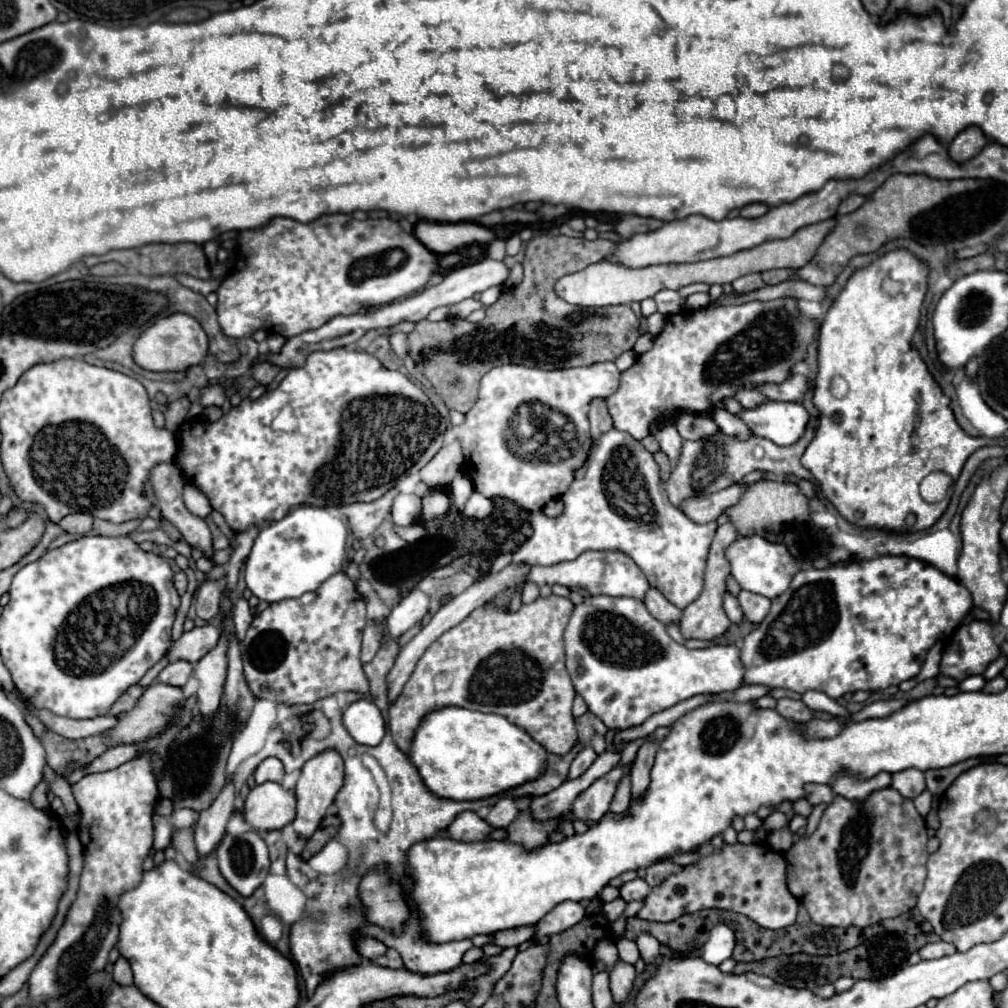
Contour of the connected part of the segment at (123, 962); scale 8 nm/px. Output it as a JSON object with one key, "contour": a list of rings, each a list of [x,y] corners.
{"contour":[[[118,957],[118,961],[114,963],[114,979],[116,983],[120,985],[132,985],[132,969],[130,969],[130,963],[128,959],[124,957]]]}

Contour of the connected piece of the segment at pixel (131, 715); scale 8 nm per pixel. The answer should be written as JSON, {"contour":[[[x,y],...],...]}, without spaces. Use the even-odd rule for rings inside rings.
{"contour":[[[162,683],[150,685],[148,689],[144,689],[144,695],[136,703],[136,707],[132,711],[124,713],[124,717],[118,719],[118,725],[102,735],[104,745],[106,747],[116,747],[116,745],[142,743],[142,741],[148,741],[152,737],[160,737],[164,731],[168,731],[170,727],[176,725],[184,703],[186,703],[186,695],[184,695],[184,691],[180,687],[162,685]]]}

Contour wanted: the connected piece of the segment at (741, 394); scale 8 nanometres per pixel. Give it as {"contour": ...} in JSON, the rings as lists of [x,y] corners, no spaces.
{"contour":[[[742,389],[736,393],[736,399],[744,405],[744,409],[756,409],[756,407],[760,407],[760,403],[768,401],[766,395],[762,395],[758,389],[750,389],[750,391]]]}

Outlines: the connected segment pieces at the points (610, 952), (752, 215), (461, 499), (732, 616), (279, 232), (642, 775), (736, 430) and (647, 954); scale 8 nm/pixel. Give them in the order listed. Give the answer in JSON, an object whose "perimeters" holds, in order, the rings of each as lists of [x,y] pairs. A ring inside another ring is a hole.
{"perimeters":[[[[602,939],[596,943],[594,947],[594,959],[600,959],[606,963],[606,971],[612,971],[614,965],[620,961],[618,957],[618,951],[616,951],[616,945],[608,939]]],[[[752,203],[752,205],[746,205],[740,215],[744,215],[746,219],[756,219],[760,215],[764,215],[764,211],[768,211],[768,205],[762,205],[762,203]]],[[[458,473],[456,479],[452,481],[452,501],[454,501],[454,507],[456,507],[458,511],[464,511],[464,505],[466,505],[466,501],[470,499],[472,491],[474,491],[474,489],[472,489],[468,477],[466,477],[464,473]]],[[[726,593],[726,597],[724,597],[724,611],[726,611],[726,615],[728,615],[728,619],[730,619],[732,623],[740,623],[742,617],[744,617],[744,613],[740,611],[738,599],[732,597],[730,593]]],[[[322,215],[312,223],[276,217],[264,227],[242,231],[240,245],[244,257],[218,287],[218,321],[228,337],[248,337],[258,329],[282,329],[284,337],[294,337],[318,329],[336,315],[354,315],[360,309],[388,305],[396,299],[416,295],[426,289],[438,269],[438,257],[428,251],[412,233],[406,233],[392,219],[356,221],[352,215]]],[[[648,741],[638,749],[638,755],[632,765],[632,799],[640,797],[646,791],[646,787],[650,783],[650,769],[654,763],[654,755],[656,755],[654,741]]],[[[716,407],[712,411],[712,419],[720,427],[720,431],[724,431],[726,435],[732,435],[736,439],[750,439],[752,437],[752,431],[748,429],[748,425],[738,415],[728,413],[726,409]]],[[[642,933],[642,935],[636,939],[636,943],[638,943],[638,949],[640,949],[642,959],[644,959],[648,965],[654,963],[656,957],[660,955],[660,943],[658,943],[652,935],[648,935],[648,933]]]]}

